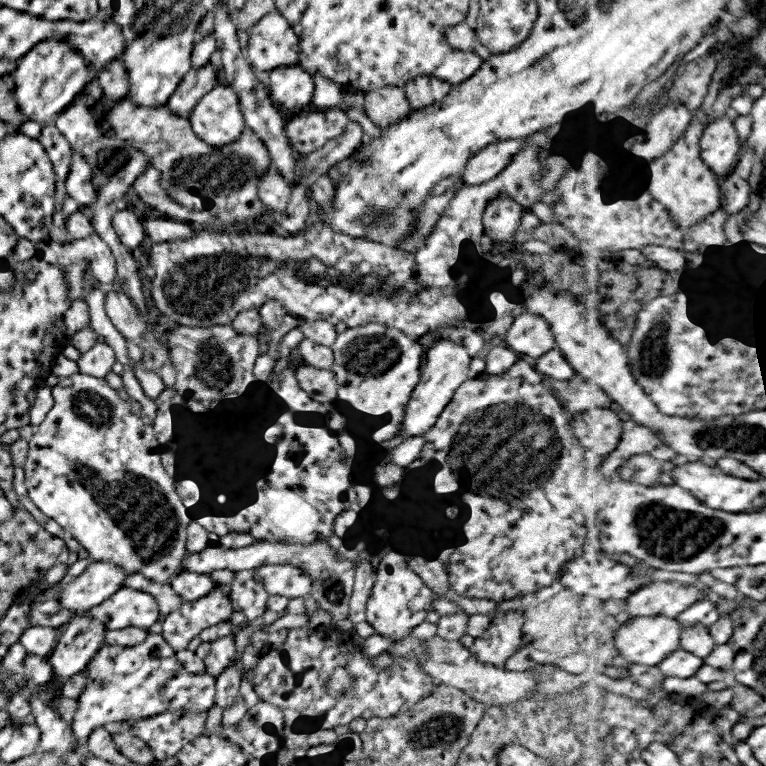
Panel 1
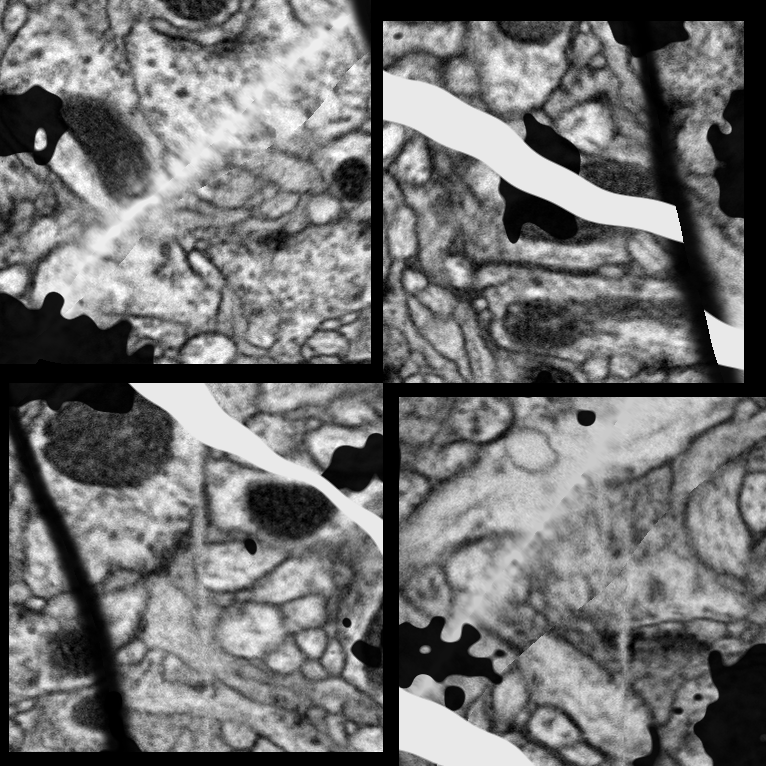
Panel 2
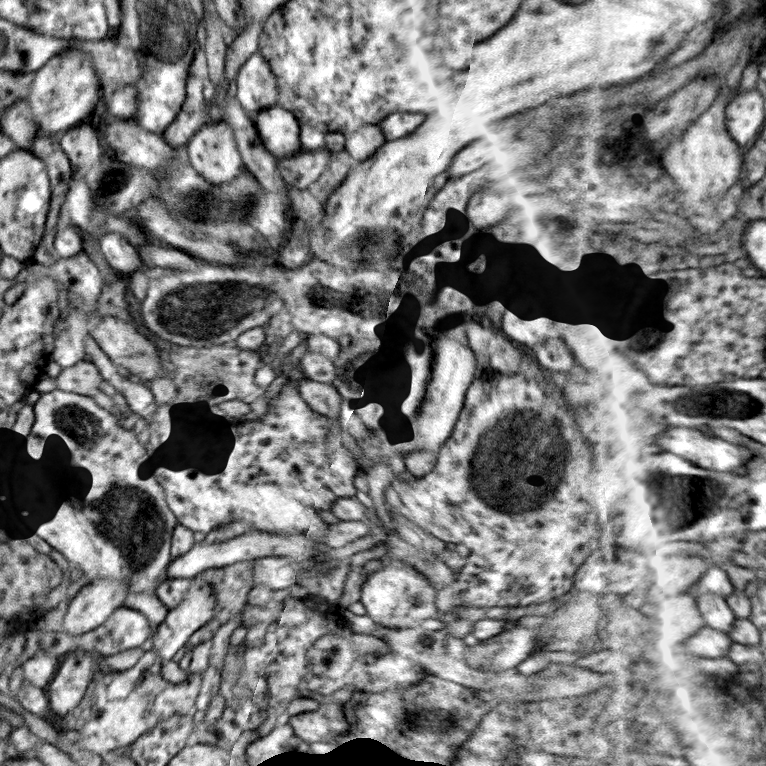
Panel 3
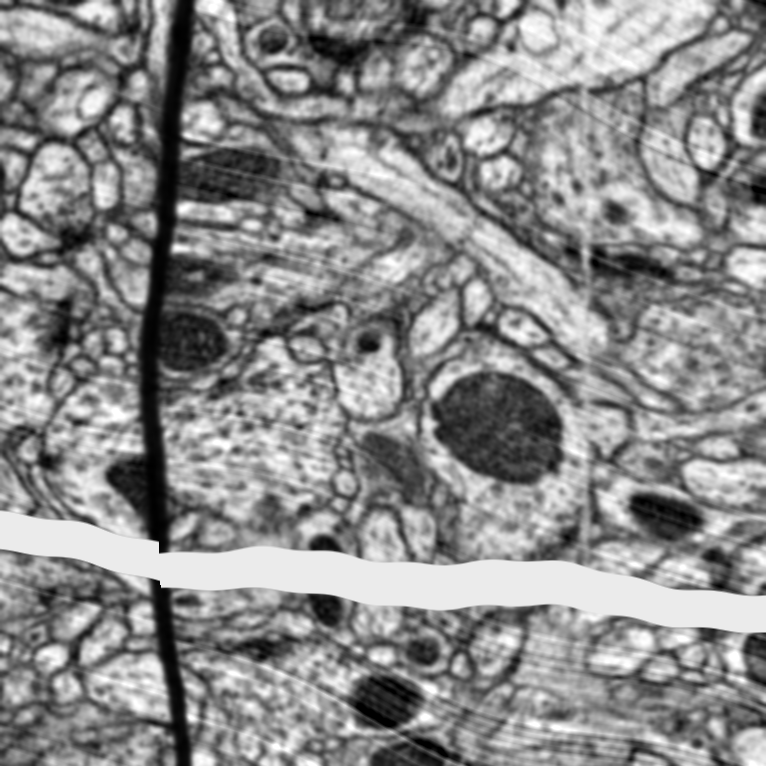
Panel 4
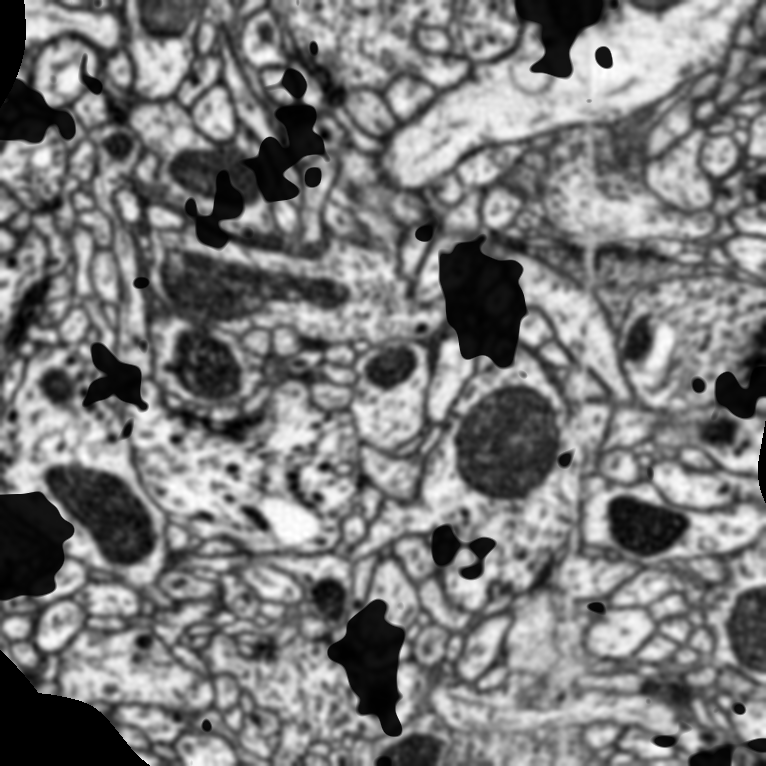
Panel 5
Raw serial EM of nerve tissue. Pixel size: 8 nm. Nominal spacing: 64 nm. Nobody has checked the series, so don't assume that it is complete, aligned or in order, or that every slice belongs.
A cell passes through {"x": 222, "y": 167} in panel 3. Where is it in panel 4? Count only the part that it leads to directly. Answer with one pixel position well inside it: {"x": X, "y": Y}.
{"x": 195, "y": 121}

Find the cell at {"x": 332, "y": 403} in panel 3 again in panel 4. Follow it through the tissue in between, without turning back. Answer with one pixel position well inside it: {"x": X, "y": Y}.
{"x": 307, "y": 348}

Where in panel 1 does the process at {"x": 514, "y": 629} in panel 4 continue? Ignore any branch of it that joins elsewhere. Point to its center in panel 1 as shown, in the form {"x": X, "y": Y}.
{"x": 501, "y": 640}

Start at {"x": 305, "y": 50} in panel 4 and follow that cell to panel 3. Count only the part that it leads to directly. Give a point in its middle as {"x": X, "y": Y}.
{"x": 256, "y": 87}

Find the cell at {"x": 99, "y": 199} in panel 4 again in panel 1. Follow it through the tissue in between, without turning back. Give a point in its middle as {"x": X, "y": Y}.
{"x": 79, "y": 186}

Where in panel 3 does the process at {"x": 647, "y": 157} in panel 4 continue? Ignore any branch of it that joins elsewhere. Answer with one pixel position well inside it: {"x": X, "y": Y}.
{"x": 710, "y": 165}

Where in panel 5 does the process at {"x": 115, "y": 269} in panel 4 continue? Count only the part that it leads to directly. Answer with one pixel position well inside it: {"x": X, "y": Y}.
{"x": 104, "y": 276}

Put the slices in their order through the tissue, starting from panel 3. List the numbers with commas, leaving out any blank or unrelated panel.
3, 1, 5, 2, 4

